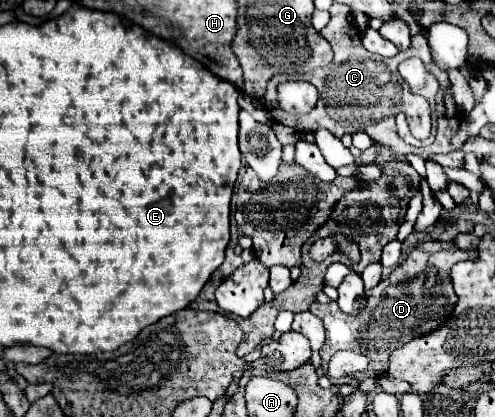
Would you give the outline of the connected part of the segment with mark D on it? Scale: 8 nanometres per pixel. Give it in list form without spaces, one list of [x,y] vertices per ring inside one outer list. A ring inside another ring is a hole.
[[[443,240],[423,242],[421,248],[415,248],[413,252],[417,254],[413,256],[415,270],[409,272],[411,288],[405,282],[391,284],[387,280],[381,280],[375,288],[365,290],[367,306],[359,310],[357,314],[341,312],[337,302],[329,302],[329,304],[315,302],[309,308],[311,314],[321,316],[327,330],[327,342],[319,352],[323,360],[323,368],[325,368],[325,362],[337,350],[357,350],[369,356],[371,364],[375,366],[373,374],[381,376],[383,372],[387,372],[389,354],[397,346],[417,338],[419,334],[429,334],[429,330],[437,330],[437,326],[441,326],[441,322],[449,318],[449,314],[453,312],[453,306],[457,304],[457,294],[451,282],[451,266],[459,260],[477,260],[479,252],[475,248],[461,250],[455,246],[455,242],[443,242]]]

